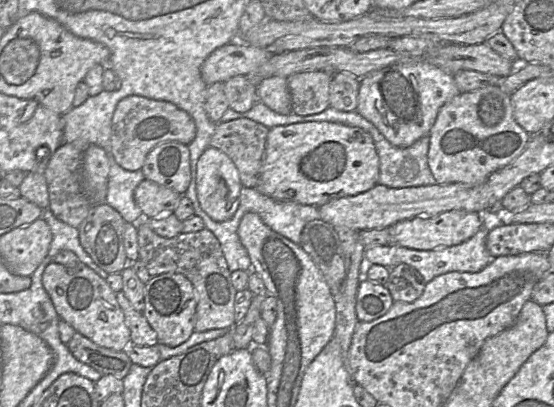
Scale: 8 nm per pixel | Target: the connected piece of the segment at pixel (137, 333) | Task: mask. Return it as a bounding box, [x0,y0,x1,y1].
[116,290,159,346]

